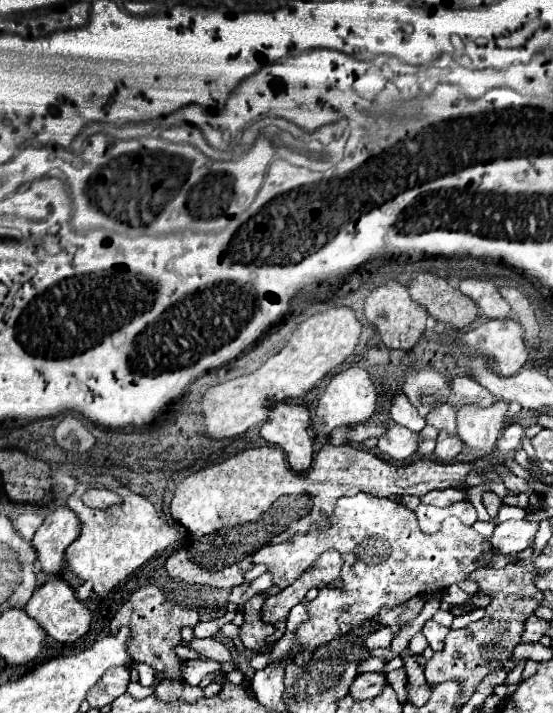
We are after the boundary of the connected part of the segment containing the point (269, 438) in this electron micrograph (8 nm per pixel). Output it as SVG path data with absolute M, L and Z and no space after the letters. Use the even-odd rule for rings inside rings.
M267 401L267 407L273 411L271 417L261 425L259 435L271 445L279 445L295 471L309 469L313 459L313 441L309 437L309 409L305 405L287 401Z

